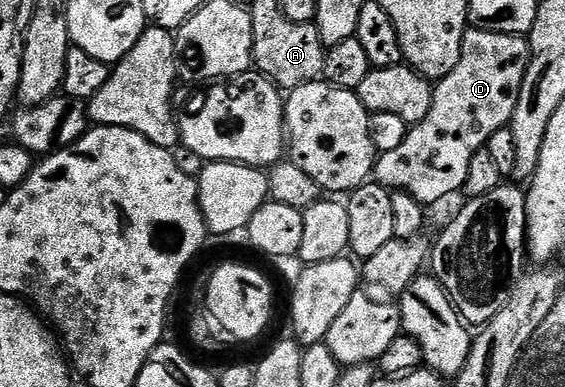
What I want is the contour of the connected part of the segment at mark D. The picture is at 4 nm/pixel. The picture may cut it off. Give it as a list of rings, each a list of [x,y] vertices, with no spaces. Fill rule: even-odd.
[[[468,28],[463,37],[461,60],[457,68],[453,68],[449,76],[434,83],[429,116],[408,129],[405,140],[394,152],[378,155],[373,171],[374,181],[392,192],[413,196],[413,200],[424,204],[439,202],[450,194],[458,195],[469,175],[470,161],[474,154],[486,147],[493,132],[510,127],[530,59],[531,43],[524,35],[498,34]]]

